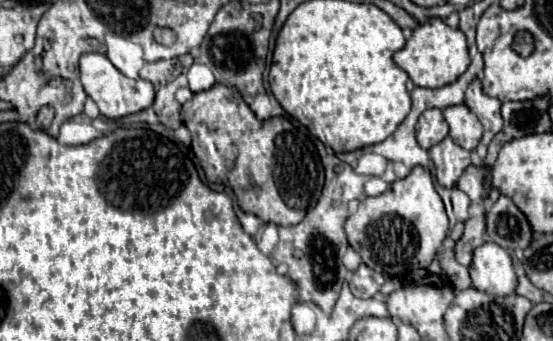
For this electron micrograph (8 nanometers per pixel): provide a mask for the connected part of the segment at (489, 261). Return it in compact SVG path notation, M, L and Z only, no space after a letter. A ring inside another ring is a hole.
M484 242L476 248L470 264L470 278L474 288L496 296L512 294L518 282L510 254L492 242Z

